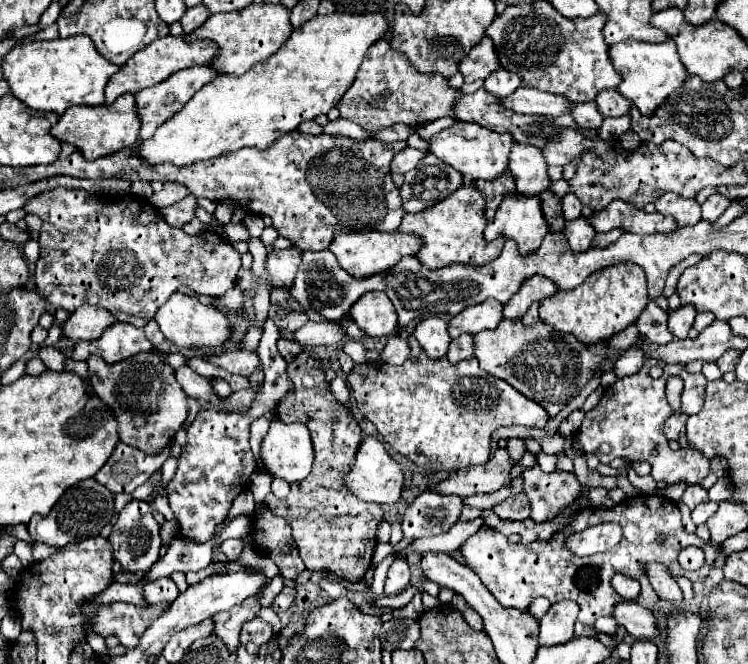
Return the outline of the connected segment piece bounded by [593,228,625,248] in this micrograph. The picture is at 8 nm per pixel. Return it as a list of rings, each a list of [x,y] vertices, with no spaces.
[[[615,228],[615,230],[607,232],[607,234],[597,234],[595,240],[593,240],[593,244],[595,244],[597,248],[605,248],[605,246],[613,244],[621,234],[625,234],[625,230],[619,230],[619,228]]]

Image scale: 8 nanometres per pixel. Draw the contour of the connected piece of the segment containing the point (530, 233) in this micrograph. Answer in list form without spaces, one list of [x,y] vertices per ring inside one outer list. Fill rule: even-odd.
[[[505,196],[501,208],[495,212],[493,220],[487,222],[485,238],[491,242],[497,236],[513,238],[523,254],[535,252],[543,236],[549,232],[549,224],[541,210],[539,196]]]

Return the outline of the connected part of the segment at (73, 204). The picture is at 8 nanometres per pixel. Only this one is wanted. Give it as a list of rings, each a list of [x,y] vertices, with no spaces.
[[[55,188],[41,196],[35,196],[23,208],[43,220],[41,226],[41,256],[35,264],[35,284],[37,290],[55,308],[65,308],[75,312],[83,304],[103,306],[119,322],[143,328],[157,312],[157,308],[173,294],[179,286],[191,288],[195,294],[207,294],[213,298],[223,296],[233,288],[237,270],[241,266],[241,254],[219,234],[203,232],[199,236],[189,236],[181,228],[173,228],[161,220],[157,208],[147,200],[127,194],[127,196],[93,196],[85,190]]]

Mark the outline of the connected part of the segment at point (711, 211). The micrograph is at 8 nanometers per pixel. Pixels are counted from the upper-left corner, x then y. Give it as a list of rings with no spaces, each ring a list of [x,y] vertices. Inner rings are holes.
[[[721,194],[709,196],[709,198],[705,200],[705,204],[701,206],[701,208],[703,208],[703,218],[709,220],[709,222],[715,222],[715,220],[729,208],[729,204],[731,204],[731,200],[725,198],[725,196],[721,196]]]

